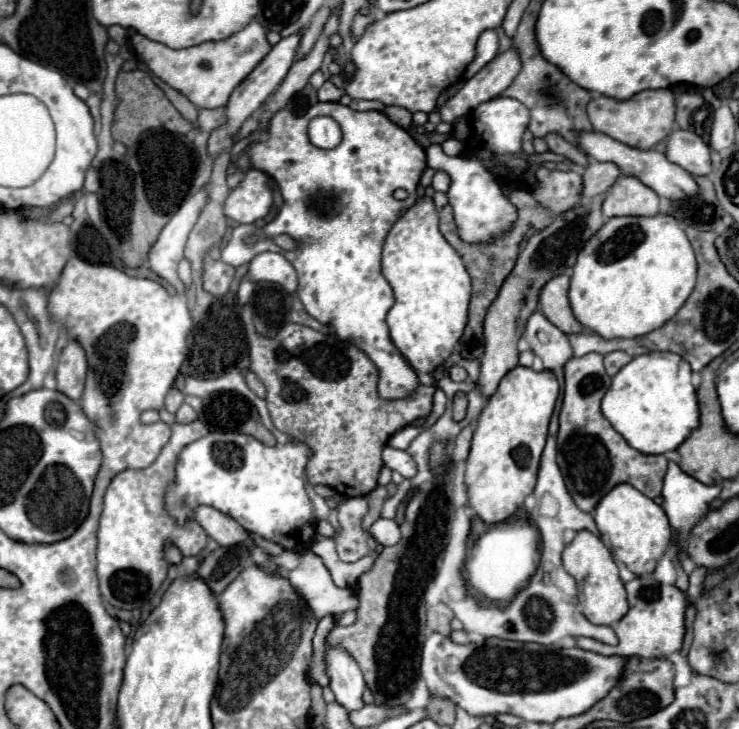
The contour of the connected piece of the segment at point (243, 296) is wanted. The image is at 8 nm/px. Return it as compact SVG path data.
M242 278L242 282L240 282L240 290L238 290L238 302L240 302L240 306L246 306L246 304L250 302L252 290L254 290L254 284L248 282L246 278Z

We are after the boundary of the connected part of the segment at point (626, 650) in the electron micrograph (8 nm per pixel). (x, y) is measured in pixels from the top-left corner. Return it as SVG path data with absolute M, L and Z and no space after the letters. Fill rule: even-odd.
M695 567L689 575L689 587L687 592L680 592L676 586L660 584L652 574L636 576L632 582L626 584L628 592L628 612L626 616L616 622L612 628L618 636L617 646L610 646L591 638L580 637L577 646L584 650L590 650L604 654L605 656L638 656L638 658L662 658L672 652L678 652L682 648L684 638L684 612L686 612L686 598L695 601L708 587L708 570L705 567Z

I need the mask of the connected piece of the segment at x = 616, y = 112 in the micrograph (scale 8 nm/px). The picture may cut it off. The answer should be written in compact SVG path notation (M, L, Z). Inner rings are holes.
M644 90L632 96L630 100L618 102L608 96L596 96L588 102L588 118L596 132L608 134L610 138L638 148L652 150L658 142L662 142L674 128L674 96L672 90Z

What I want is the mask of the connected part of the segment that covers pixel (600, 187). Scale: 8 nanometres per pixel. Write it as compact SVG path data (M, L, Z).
M592 160L590 166L584 170L582 180L582 198L592 198L598 194L604 194L620 176L620 170L616 164L610 162L596 162Z

